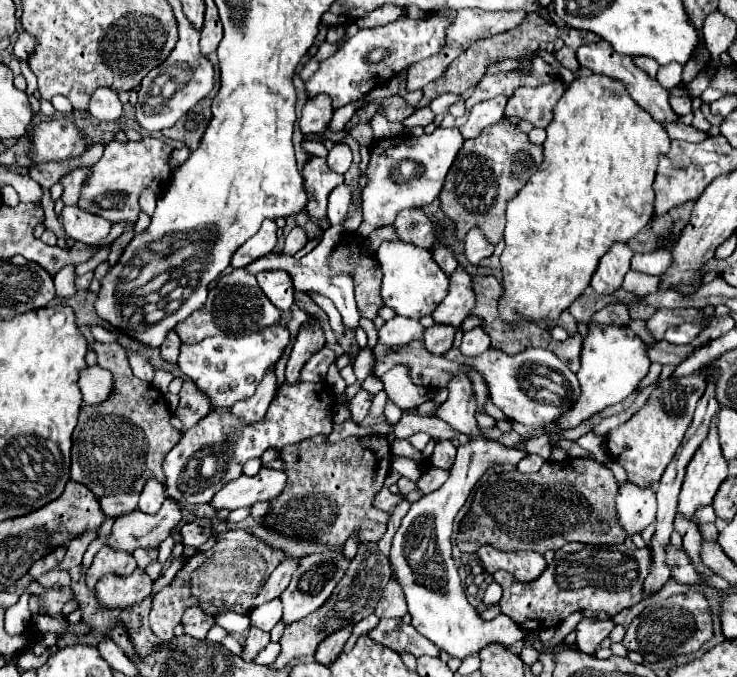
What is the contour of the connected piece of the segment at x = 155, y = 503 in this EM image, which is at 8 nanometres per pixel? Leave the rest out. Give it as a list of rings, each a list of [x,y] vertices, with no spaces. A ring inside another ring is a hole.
[[[151,477],[151,481],[147,481],[143,491],[139,493],[139,509],[143,513],[157,513],[163,501],[165,501],[165,487],[161,481],[155,481],[155,477]]]

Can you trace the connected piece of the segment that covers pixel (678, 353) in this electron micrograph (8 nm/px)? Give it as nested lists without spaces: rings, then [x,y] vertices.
[[[657,341],[653,345],[647,345],[647,357],[651,359],[651,363],[673,363],[679,365],[681,361],[685,361],[695,349],[689,345],[671,345],[669,341]]]

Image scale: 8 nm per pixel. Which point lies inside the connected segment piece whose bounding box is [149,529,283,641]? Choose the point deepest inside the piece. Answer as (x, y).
(227, 577)

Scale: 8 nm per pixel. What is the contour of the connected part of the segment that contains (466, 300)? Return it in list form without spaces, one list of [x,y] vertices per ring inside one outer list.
[[[457,265],[457,269],[451,275],[447,297],[437,305],[431,317],[439,325],[461,327],[463,319],[469,315],[473,305],[475,305],[475,293],[471,289],[471,277],[463,269],[463,265]]]

